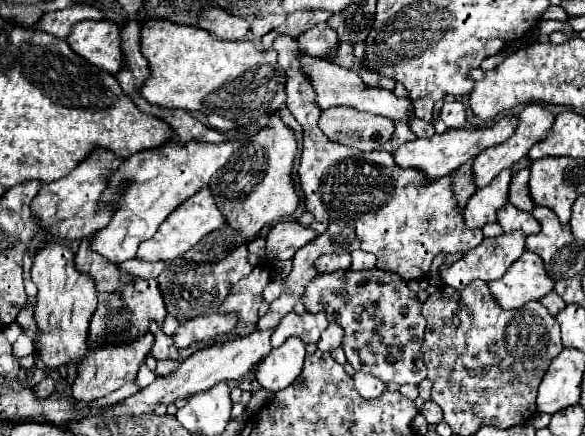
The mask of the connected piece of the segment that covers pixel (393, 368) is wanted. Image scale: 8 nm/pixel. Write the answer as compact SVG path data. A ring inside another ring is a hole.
M337 270L331 274L317 274L305 294L305 310L311 314L325 312L329 322L343 326L343 352L347 362L359 370L381 378L383 382L419 384L427 378L421 344L425 332L425 318L417 294L407 288L407 282L397 274L385 270ZM343 306L343 322L341 322Z

